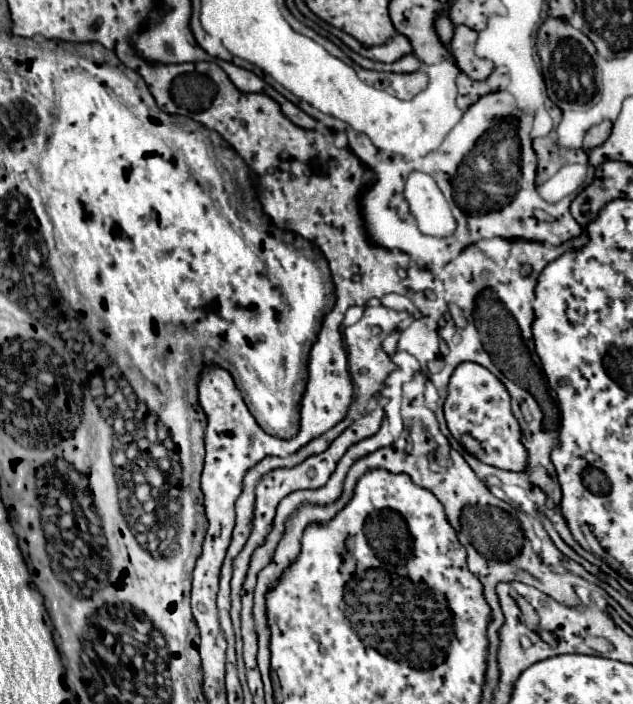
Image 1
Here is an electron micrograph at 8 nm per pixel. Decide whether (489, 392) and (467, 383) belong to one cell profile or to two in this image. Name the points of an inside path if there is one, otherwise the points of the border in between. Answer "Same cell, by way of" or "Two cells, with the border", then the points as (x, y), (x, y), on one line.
Same cell, by way of (482, 393)

